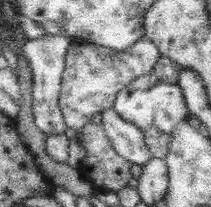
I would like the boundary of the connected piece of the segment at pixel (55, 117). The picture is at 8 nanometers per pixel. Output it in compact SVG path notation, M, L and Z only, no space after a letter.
M46 32L43 36L30 39L22 46L33 75L33 113L37 127L47 135L64 134L68 128L59 105L66 57L71 41L66 36Z

